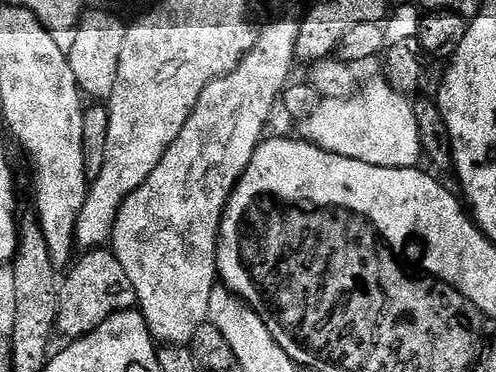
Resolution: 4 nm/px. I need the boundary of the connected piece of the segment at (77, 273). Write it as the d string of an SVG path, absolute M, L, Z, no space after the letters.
M93 248L68 269L68 276L60 283L56 301L56 329L74 340L90 334L109 316L120 310L134 309L137 296L125 286L123 270L112 251Z

